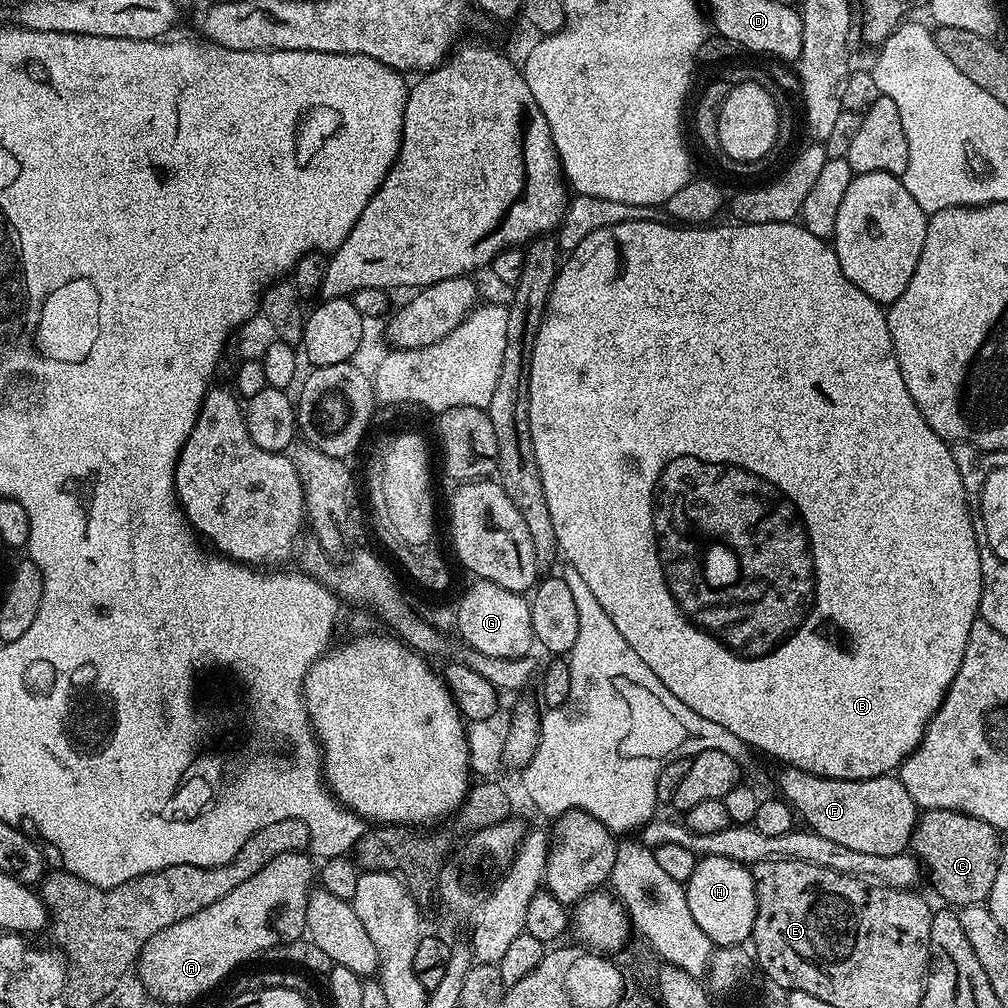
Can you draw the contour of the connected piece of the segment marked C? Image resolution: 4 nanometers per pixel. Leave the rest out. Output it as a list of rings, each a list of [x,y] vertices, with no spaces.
[[[925,809],[916,821],[911,851],[920,860],[945,903],[961,908],[985,903],[997,878],[1004,843],[999,829],[960,811]]]

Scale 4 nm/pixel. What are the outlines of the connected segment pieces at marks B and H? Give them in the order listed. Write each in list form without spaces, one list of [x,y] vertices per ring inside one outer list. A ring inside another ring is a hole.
[[[658,219],[658,220],[631,220],[631,221],[630,221],[630,222],[618,222],[618,226],[602,226],[602,230],[594,230],[594,234],[586,234],[586,238],[582,238],[582,242],[578,242],[578,246],[577,246],[577,247],[576,247],[576,249],[574,249],[574,251],[573,251],[573,252],[570,252],[570,253],[567,253],[567,256],[566,256],[566,259],[565,259],[565,260],[564,260],[564,261],[563,261],[563,263],[561,263],[561,266],[560,266],[560,272],[559,272],[559,273],[558,273],[558,274],[557,274],[557,275],[556,275],[556,277],[555,277],[555,278],[554,278],[554,282],[553,282],[553,283],[552,283],[552,289],[551,289],[551,290],[550,290],[550,298],[549,298],[549,299],[548,299],[548,305],[547,305],[547,306],[546,306],[546,310],[545,310],[545,311],[544,311],[544,317],[543,317],[543,318],[542,318],[542,322],[541,322],[541,323],[540,323],[540,329],[539,329],[539,330],[538,330],[538,334],[537,334],[537,335],[536,335],[536,341],[535,341],[535,342],[534,342],[534,354],[533,354],[533,355],[532,355],[532,361],[531,361],[531,362],[530,362],[530,382],[529,382],[529,383],[528,383],[528,401],[529,401],[529,402],[530,402],[530,438],[531,438],[531,439],[532,439],[532,441],[533,441],[533,442],[534,442],[534,458],[535,458],[535,459],[536,459],[536,461],[537,461],[537,462],[538,462],[538,466],[539,466],[539,467],[540,467],[540,473],[541,473],[541,474],[542,474],[542,490],[546,490],[546,502],[547,502],[547,504],[548,504],[548,505],[549,505],[549,506],[550,506],[550,518],[551,518],[551,520],[553,520],[553,522],[554,522],[554,538],[555,538],[555,539],[556,539],[556,546],[557,546],[557,549],[558,549],[558,552],[559,552],[559,555],[560,555],[560,556],[561,556],[561,557],[563,557],[563,556],[565,556],[565,558],[566,558],[566,559],[568,559],[568,561],[566,561],[566,564],[567,564],[567,567],[570,567],[570,568],[573,568],[573,569],[574,569],[574,570],[578,570],[578,574],[582,574],[582,578],[583,578],[583,580],[585,580],[585,581],[586,581],[586,586],[590,586],[590,591],[592,591],[592,592],[593,592],[593,593],[594,593],[594,598],[598,598],[598,603],[600,603],[600,605],[601,605],[601,606],[602,606],[602,610],[606,610],[606,614],[610,614],[610,622],[614,622],[614,626],[618,626],[618,631],[619,631],[619,632],[620,632],[620,633],[621,633],[621,634],[622,634],[622,638],[626,638],[626,642],[630,642],[630,647],[631,647],[631,648],[632,648],[632,649],[633,649],[633,650],[634,650],[634,651],[636,651],[636,652],[637,652],[637,653],[638,653],[638,658],[642,658],[642,662],[646,662],[646,666],[650,666],[650,670],[654,670],[654,674],[658,674],[658,678],[659,678],[659,679],[660,679],[660,681],[661,681],[661,682],[662,682],[662,686],[666,686],[666,690],[670,690],[670,694],[674,694],[674,698],[678,698],[678,699],[679,699],[679,700],[681,700],[681,701],[682,701],[682,702],[686,702],[686,706],[690,706],[690,710],[694,710],[694,714],[702,714],[702,718],[710,718],[710,719],[711,719],[711,720],[713,720],[713,721],[714,721],[714,722],[718,722],[718,726],[726,726],[726,730],[730,730],[730,734],[738,734],[738,738],[742,738],[742,742],[743,742],[743,743],[744,743],[744,744],[747,744],[747,745],[748,745],[748,747],[749,747],[749,749],[752,749],[752,750],[755,750],[755,751],[756,751],[756,748],[757,748],[757,750],[758,750],[758,751],[760,751],[760,752],[765,752],[765,754],[766,754],[766,755],[768,755],[768,756],[773,756],[773,758],[774,758],[774,759],[776,759],[776,760],[778,760],[778,761],[777,761],[777,762],[779,762],[779,763],[780,763],[780,764],[781,764],[781,765],[788,765],[788,766],[790,766],[790,767],[798,767],[798,769],[800,769],[800,770],[806,770],[806,771],[808,771],[808,772],[809,772],[809,773],[810,773],[810,774],[812,774],[812,775],[820,775],[820,776],[825,776],[825,777],[826,777],[826,778],[830,778],[830,779],[848,779],[848,780],[858,780],[858,779],[873,779],[873,778],[874,778],[874,777],[876,777],[876,776],[887,776],[887,775],[889,775],[889,774],[892,774],[892,773],[895,773],[895,772],[896,772],[896,771],[897,771],[897,769],[899,769],[899,767],[900,767],[900,765],[901,765],[901,764],[903,764],[903,762],[904,762],[904,760],[905,760],[905,758],[907,758],[907,757],[908,757],[908,755],[910,755],[910,753],[911,753],[911,752],[912,752],[912,751],[913,751],[913,750],[915,750],[915,749],[916,749],[916,748],[917,748],[917,747],[918,747],[918,746],[919,746],[919,744],[920,744],[920,740],[921,740],[921,739],[922,739],[922,738],[923,738],[923,737],[924,737],[924,728],[925,728],[925,726],[926,726],[926,725],[928,725],[928,723],[929,723],[929,722],[930,722],[930,718],[931,718],[931,717],[932,717],[932,715],[934,715],[934,714],[935,714],[935,713],[936,713],[936,711],[937,711],[937,710],[939,710],[939,708],[940,708],[940,703],[942,703],[942,701],[944,701],[944,696],[945,696],[945,695],[946,695],[946,693],[948,693],[948,687],[949,687],[949,686],[950,686],[950,682],[954,682],[954,674],[958,674],[958,666],[962,666],[962,654],[966,654],[966,638],[967,638],[967,637],[968,637],[968,635],[969,635],[969,634],[970,634],[970,626],[974,626],[974,622],[975,622],[975,621],[976,621],[976,620],[977,620],[977,618],[978,618],[978,617],[979,617],[979,614],[980,614],[980,599],[981,599],[981,598],[982,598],[982,590],[983,590],[983,589],[984,589],[984,579],[983,579],[983,578],[982,578],[982,566],[981,566],[981,565],[980,565],[980,546],[981,546],[981,541],[980,541],[980,540],[979,540],[979,539],[977,539],[977,540],[976,540],[976,532],[977,532],[977,536],[978,536],[978,528],[977,528],[977,525],[976,525],[976,524],[975,524],[975,526],[976,526],[976,528],[975,528],[975,526],[974,526],[974,525],[972,525],[972,516],[973,516],[973,518],[974,518],[974,512],[973,512],[973,509],[971,509],[971,508],[969,508],[969,507],[968,507],[968,495],[967,495],[967,494],[966,494],[966,490],[965,490],[965,489],[964,489],[964,487],[963,487],[963,486],[962,486],[962,474],[958,474],[958,466],[954,466],[954,458],[953,458],[953,457],[952,457],[952,449],[951,449],[951,447],[950,447],[950,444],[949,444],[949,441],[946,441],[946,440],[943,440],[943,439],[942,439],[942,438],[941,438],[941,437],[940,437],[940,435],[939,435],[939,434],[937,434],[937,433],[936,433],[936,432],[935,432],[935,431],[934,431],[934,430],[930,430],[930,426],[929,426],[929,425],[928,425],[928,423],[927,423],[927,422],[926,422],[926,418],[922,418],[922,410],[918,410],[918,406],[917,406],[917,405],[916,405],[916,403],[915,403],[915,402],[914,402],[914,398],[910,398],[910,390],[906,390],[906,382],[902,382],[902,370],[901,370],[901,369],[900,369],[900,367],[899,367],[899,366],[898,366],[898,358],[897,358],[897,357],[896,357],[896,355],[895,355],[895,354],[894,354],[894,346],[893,346],[893,345],[892,345],[892,339],[891,339],[891,338],[890,338],[890,330],[889,330],[889,329],[888,329],[888,317],[887,317],[887,315],[886,315],[886,312],[885,312],[885,309],[884,309],[884,308],[883,308],[883,307],[882,307],[882,305],[881,305],[881,304],[879,304],[879,302],[877,302],[877,300],[875,300],[875,299],[874,299],[874,298],[870,298],[870,297],[869,297],[869,296],[867,296],[867,295],[866,295],[866,294],[862,294],[862,290],[858,290],[858,286],[854,286],[854,282],[850,282],[850,278],[846,278],[846,274],[842,274],[842,266],[841,266],[841,265],[840,265],[840,263],[839,263],[839,262],[838,262],[838,258],[837,258],[837,257],[836,257],[836,249],[835,249],[835,247],[833,247],[833,245],[832,245],[832,244],[831,244],[831,243],[829,243],[829,241],[826,241],[826,240],[823,240],[823,239],[822,239],[822,238],[818,238],[818,237],[817,237],[817,236],[815,236],[815,235],[814,235],[814,234],[810,234],[810,230],[806,230],[806,229],[805,229],[805,228],[804,228],[804,225],[803,225],[803,224],[801,224],[801,223],[799,223],[799,222],[766,222],[766,223],[765,223],[765,224],[741,224],[741,223],[739,223],[739,222],[731,222],[731,223],[732,223],[732,224],[720,224],[720,223],[717,223],[717,224],[716,224],[716,225],[715,225],[715,226],[677,226],[677,225],[676,225],[676,224],[675,224],[675,223],[672,223],[672,222],[667,222],[667,223],[668,223],[668,224],[664,224],[664,223],[665,223],[665,221],[664,221],[664,220],[663,220],[663,219]]]
[[[701,856],[684,889],[690,915],[716,948],[735,948],[751,941],[756,917],[756,883],[749,865],[730,858]]]

